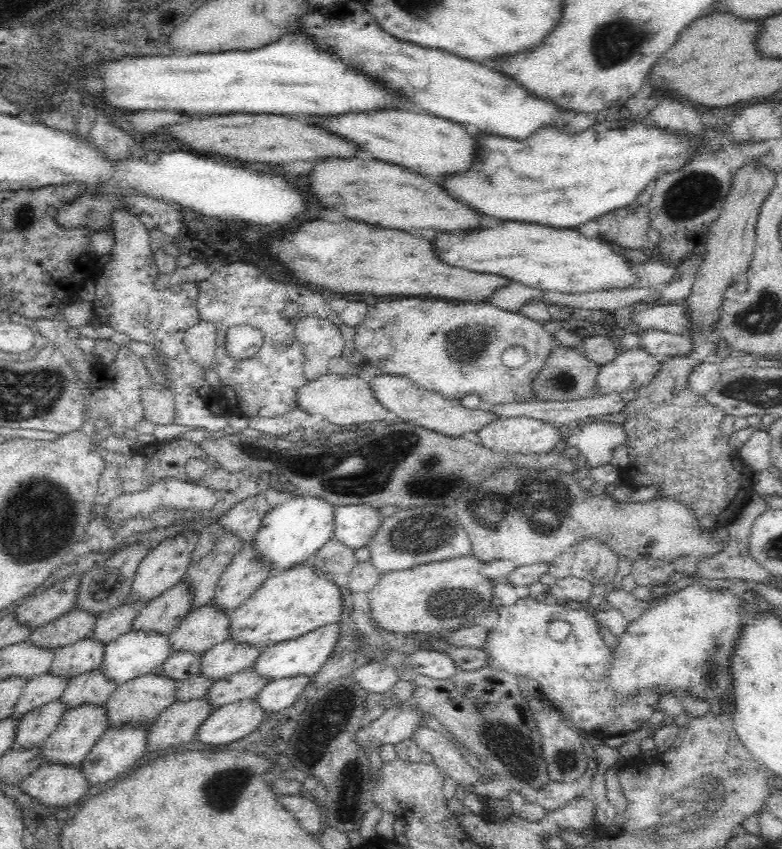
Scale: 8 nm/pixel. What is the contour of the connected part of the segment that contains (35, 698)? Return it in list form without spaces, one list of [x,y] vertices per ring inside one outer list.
[[[40,674],[34,680],[28,681],[22,689],[9,718],[18,720],[24,714],[28,714],[34,708],[40,708],[44,704],[59,700],[61,694],[66,688],[68,680],[65,678],[56,678],[51,674]]]

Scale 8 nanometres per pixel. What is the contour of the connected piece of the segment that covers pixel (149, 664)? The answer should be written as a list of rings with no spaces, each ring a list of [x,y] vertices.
[[[130,632],[112,640],[104,648],[104,658],[100,663],[101,675],[116,686],[122,686],[134,678],[156,672],[159,666],[170,656],[170,644],[167,636],[153,632]]]

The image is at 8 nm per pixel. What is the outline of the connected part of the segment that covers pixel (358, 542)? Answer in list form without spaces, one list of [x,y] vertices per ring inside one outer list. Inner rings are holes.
[[[367,504],[334,507],[332,539],[352,550],[368,545],[382,518],[378,509]]]

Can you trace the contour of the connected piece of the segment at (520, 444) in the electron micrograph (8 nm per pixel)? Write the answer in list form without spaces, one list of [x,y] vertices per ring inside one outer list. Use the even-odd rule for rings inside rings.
[[[496,417],[476,431],[479,445],[502,453],[542,454],[558,443],[558,427],[528,417]]]

